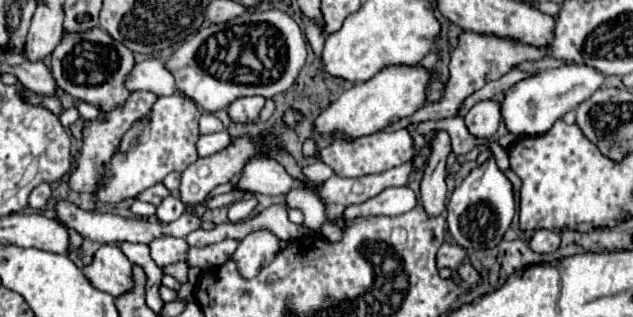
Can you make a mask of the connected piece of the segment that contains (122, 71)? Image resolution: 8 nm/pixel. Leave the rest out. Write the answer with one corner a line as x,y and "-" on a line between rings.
100,27
76,35
64,33
64,39
52,53
52,75
56,79
56,85
72,97
100,107
102,111
110,111
128,99
130,91
124,87
124,79
132,71
132,67
132,51
126,49
122,43
114,41

